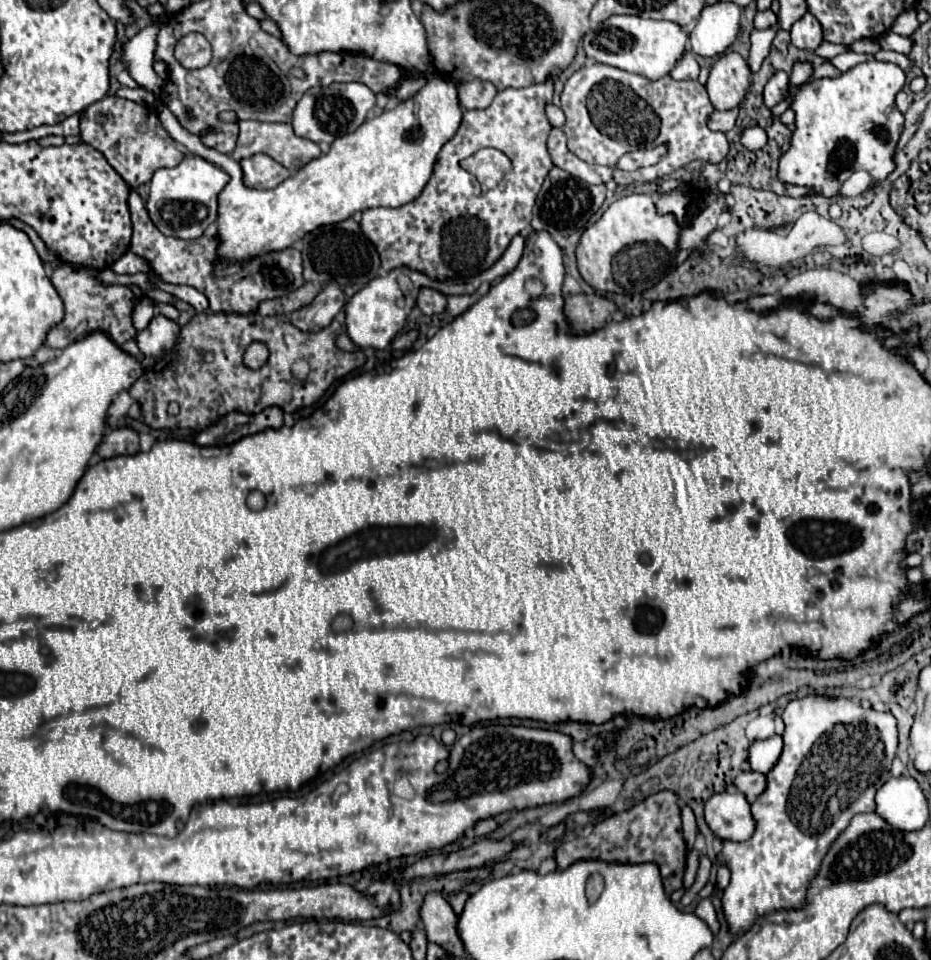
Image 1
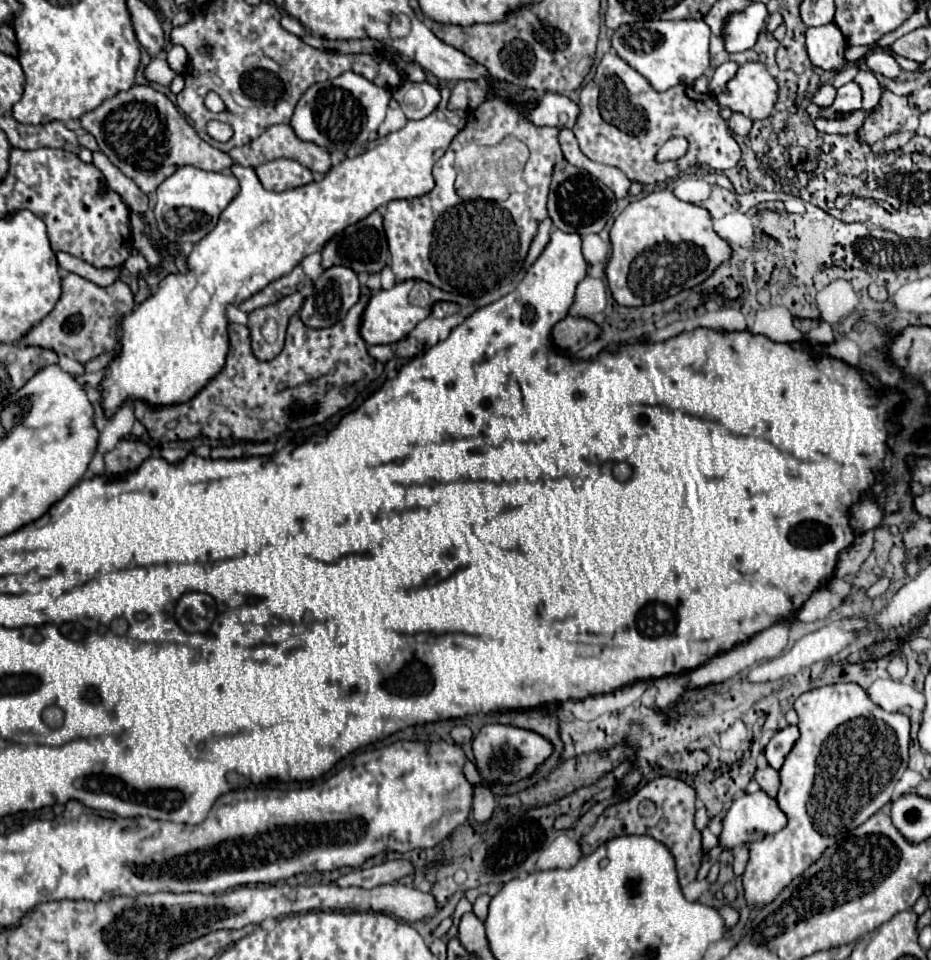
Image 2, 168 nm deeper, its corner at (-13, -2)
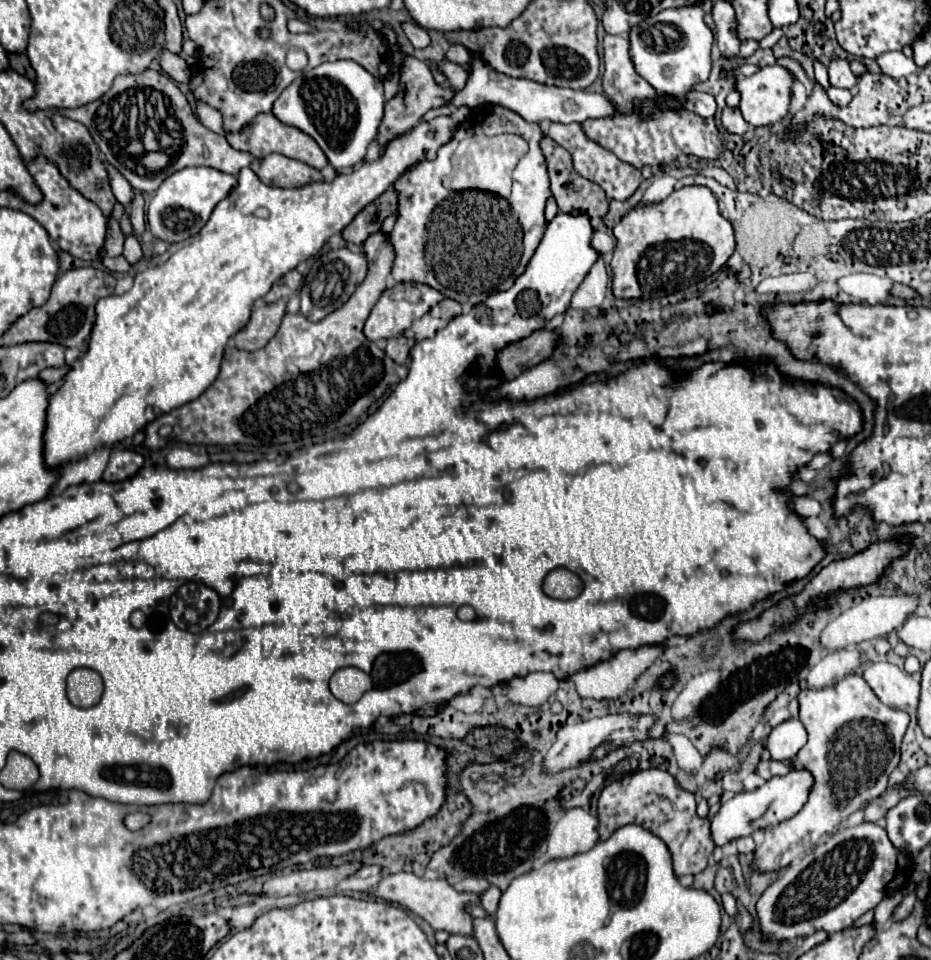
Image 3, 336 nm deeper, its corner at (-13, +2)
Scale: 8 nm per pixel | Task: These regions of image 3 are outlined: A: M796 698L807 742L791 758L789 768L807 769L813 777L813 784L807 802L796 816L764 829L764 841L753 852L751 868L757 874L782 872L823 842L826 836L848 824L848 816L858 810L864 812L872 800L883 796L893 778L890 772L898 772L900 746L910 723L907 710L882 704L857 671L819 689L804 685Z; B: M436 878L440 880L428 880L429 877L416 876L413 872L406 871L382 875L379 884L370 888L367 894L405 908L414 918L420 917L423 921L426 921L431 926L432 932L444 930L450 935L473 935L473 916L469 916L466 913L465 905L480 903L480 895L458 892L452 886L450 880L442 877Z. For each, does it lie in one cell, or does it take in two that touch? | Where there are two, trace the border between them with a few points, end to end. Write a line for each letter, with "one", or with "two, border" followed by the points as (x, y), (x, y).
A: one
B: one

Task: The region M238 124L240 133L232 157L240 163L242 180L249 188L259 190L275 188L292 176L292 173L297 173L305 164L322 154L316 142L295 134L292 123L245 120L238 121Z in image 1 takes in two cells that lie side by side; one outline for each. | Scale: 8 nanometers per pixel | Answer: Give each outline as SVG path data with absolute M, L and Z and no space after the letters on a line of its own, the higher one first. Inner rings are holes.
M245 120L238 121L238 124L240 133L235 151L232 154L233 159L236 159L238 162L243 158L249 158L249 156L262 153L271 156L273 160L285 166L289 172L297 173L305 164L308 164L308 162L322 154L319 149L320 146L318 146L316 142L312 142L312 140L302 138L298 136L298 134L295 134L292 123L282 124Z
M255 154L243 158L240 163L242 180L249 188L268 190L279 186L281 182L292 176L292 173L267 154Z

